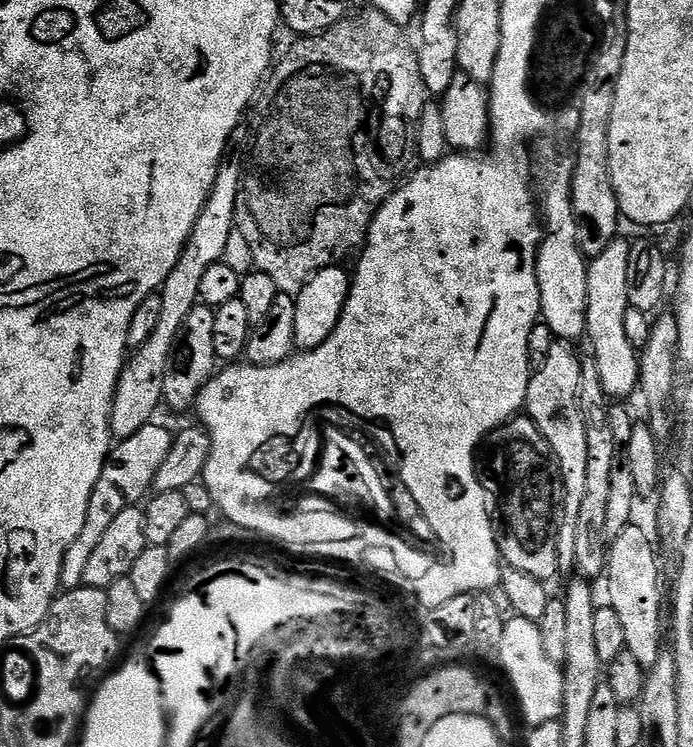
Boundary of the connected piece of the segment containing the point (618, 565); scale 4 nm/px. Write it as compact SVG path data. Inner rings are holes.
M628 524L626 530L622 530L622 534L610 542L606 569L607 603L622 621L626 650L634 654L634 658L638 658L638 662L647 670L658 662L660 653L666 648L666 596L660 593L660 560L656 557L656 548L647 530L639 528L638 524Z

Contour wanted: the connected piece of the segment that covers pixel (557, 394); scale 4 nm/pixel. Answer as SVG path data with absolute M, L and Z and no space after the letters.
M558 342L550 346L550 355L544 365L531 373L526 405L526 415L546 438L552 457L556 459L556 467L560 469L560 483L564 485L564 503L558 534L558 569L561 573L571 573L576 566L574 542L578 513L586 494L586 426L578 402L581 357L576 356L572 348L575 347L568 342Z

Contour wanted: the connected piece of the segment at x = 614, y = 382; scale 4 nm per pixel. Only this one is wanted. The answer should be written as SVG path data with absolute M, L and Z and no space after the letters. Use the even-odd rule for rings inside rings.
M623 238L612 240L602 254L591 257L586 274L586 340L592 343L590 356L598 366L598 374L602 374L602 386L610 398L628 398L624 396L635 393L640 382L638 349L630 346L630 338L626 338L631 249L632 244Z

